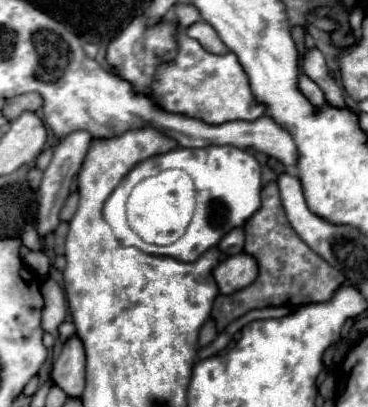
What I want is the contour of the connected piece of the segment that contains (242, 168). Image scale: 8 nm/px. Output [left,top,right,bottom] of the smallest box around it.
[103,146,261,262]

